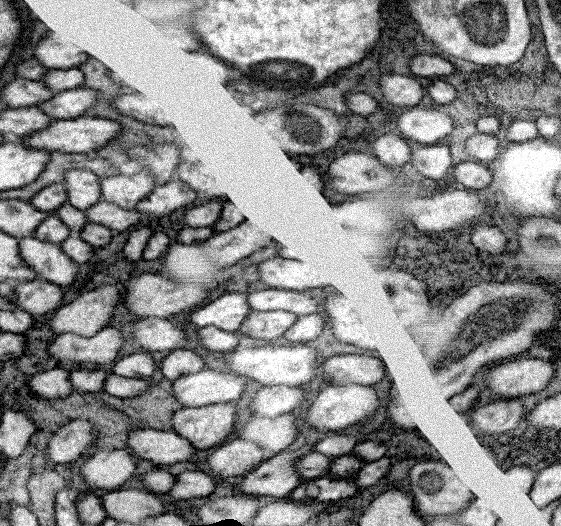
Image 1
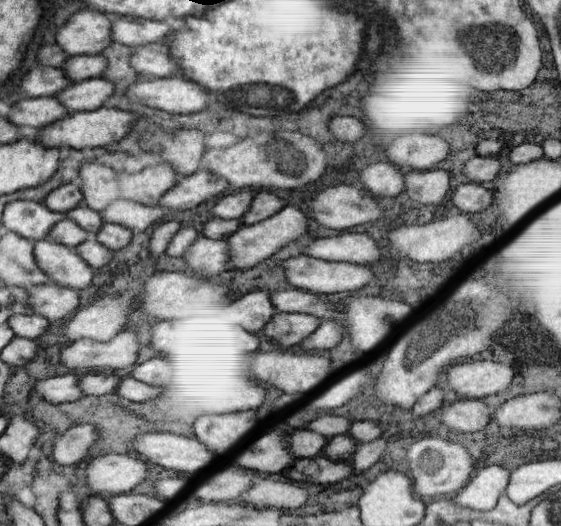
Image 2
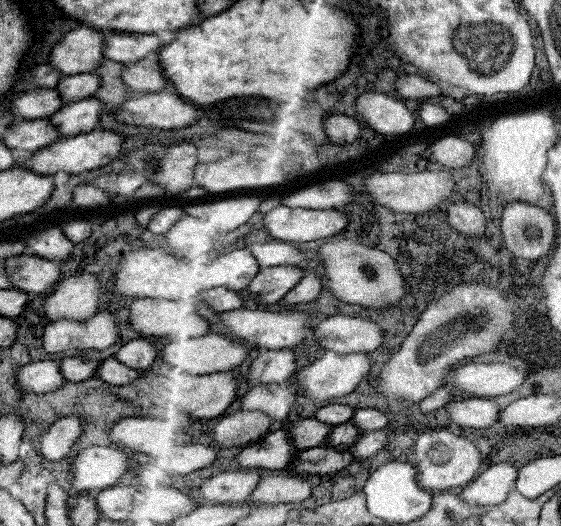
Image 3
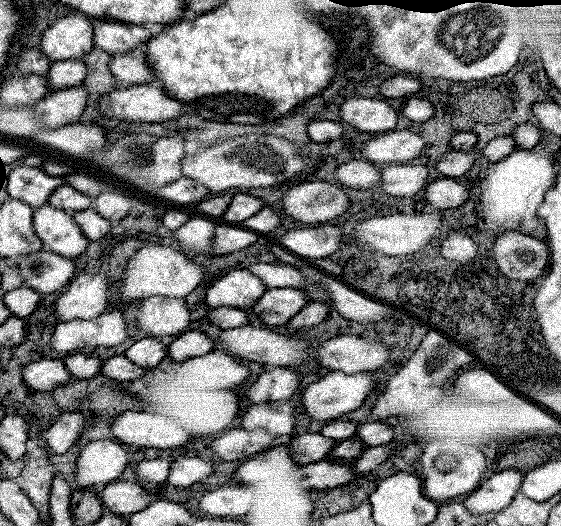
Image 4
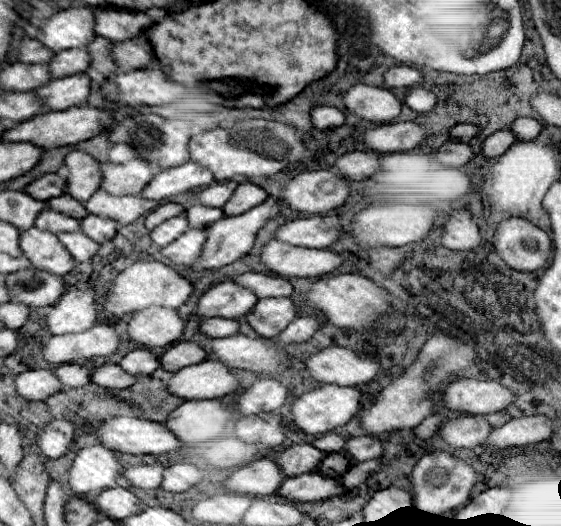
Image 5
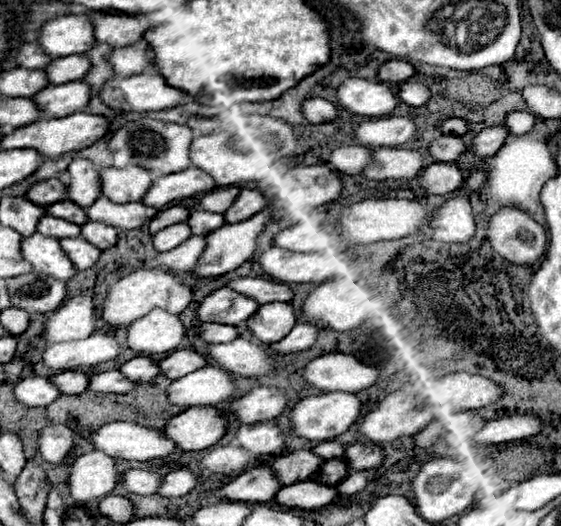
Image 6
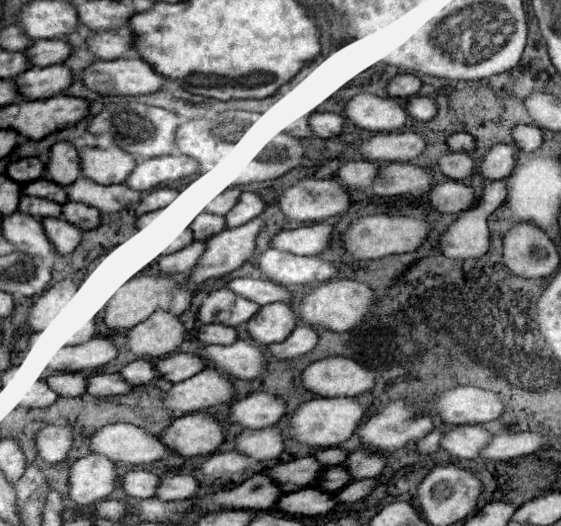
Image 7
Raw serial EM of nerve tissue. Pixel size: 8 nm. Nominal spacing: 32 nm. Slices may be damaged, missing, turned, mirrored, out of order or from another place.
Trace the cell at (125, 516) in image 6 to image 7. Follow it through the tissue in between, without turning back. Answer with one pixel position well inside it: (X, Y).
(109, 509)

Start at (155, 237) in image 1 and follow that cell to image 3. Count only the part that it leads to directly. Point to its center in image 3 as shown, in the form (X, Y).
(170, 216)

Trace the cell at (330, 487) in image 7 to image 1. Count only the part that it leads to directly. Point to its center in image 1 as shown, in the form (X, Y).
(345, 468)

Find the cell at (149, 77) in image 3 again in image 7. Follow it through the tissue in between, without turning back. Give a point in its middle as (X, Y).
(107, 45)

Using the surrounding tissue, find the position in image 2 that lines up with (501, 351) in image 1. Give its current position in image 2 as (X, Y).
(464, 352)

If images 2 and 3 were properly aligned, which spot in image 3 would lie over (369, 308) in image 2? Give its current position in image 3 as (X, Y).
(351, 256)

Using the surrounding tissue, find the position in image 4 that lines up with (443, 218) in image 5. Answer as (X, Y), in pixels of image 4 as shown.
(438, 228)

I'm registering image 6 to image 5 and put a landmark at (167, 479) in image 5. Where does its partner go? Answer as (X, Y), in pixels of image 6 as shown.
(170, 485)

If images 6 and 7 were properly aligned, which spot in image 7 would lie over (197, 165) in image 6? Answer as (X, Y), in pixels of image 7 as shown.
(186, 150)

